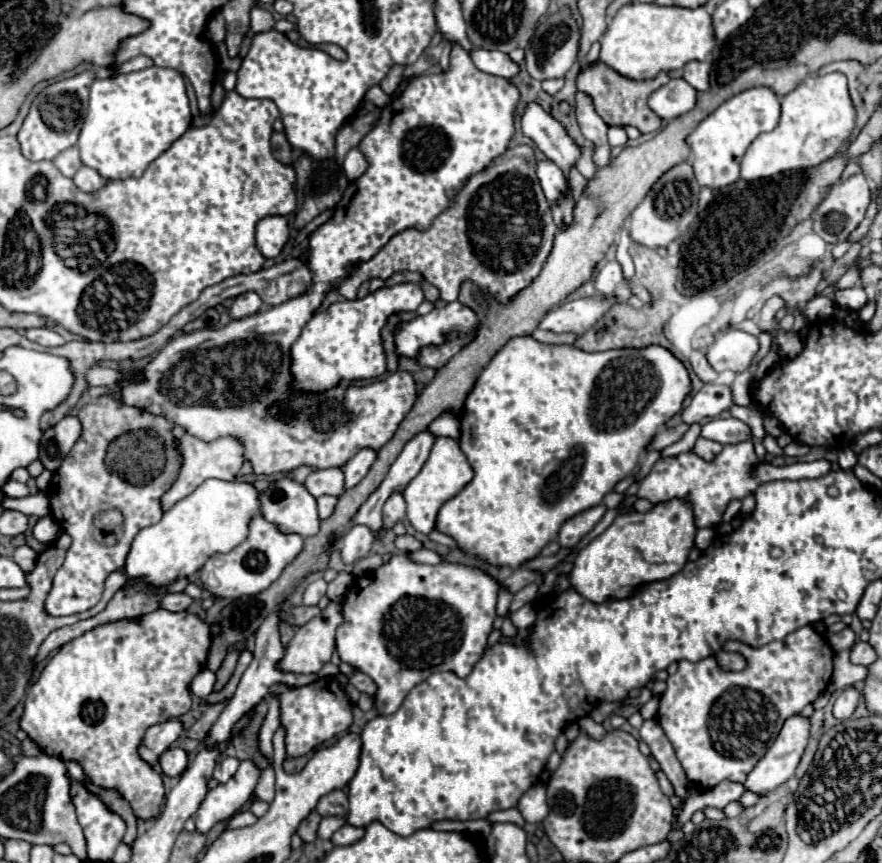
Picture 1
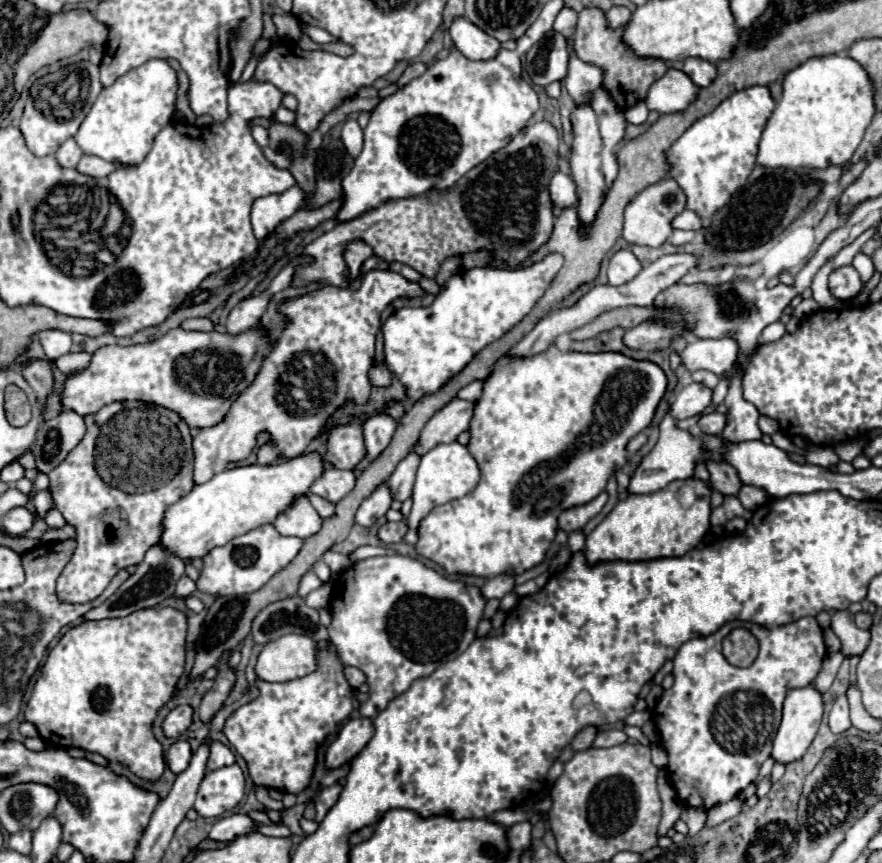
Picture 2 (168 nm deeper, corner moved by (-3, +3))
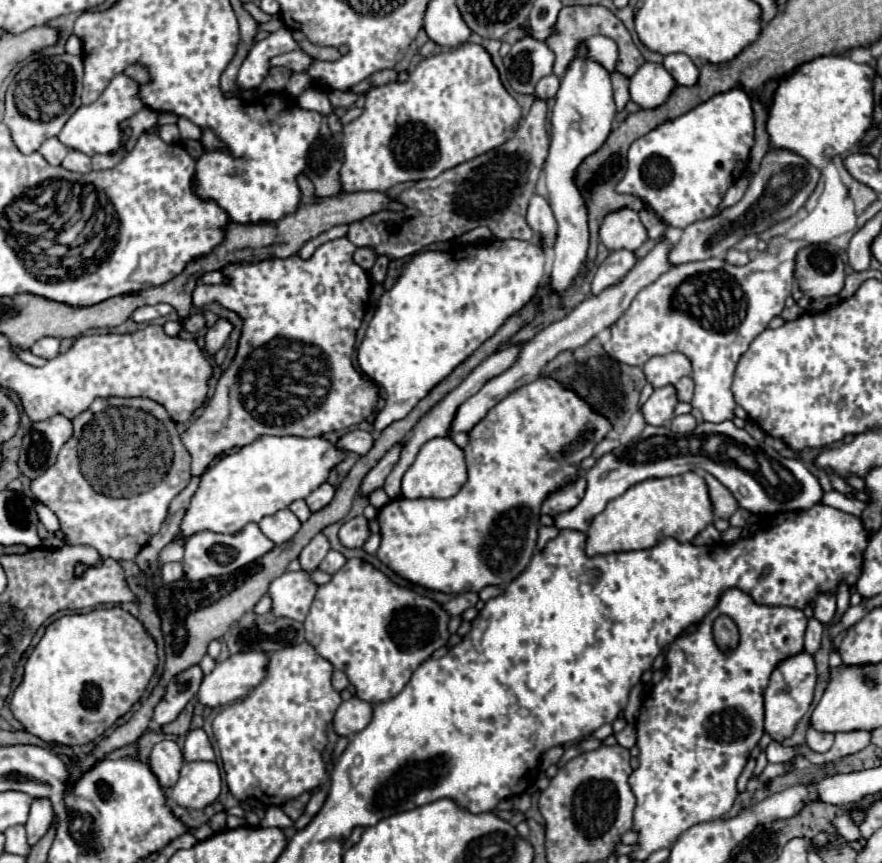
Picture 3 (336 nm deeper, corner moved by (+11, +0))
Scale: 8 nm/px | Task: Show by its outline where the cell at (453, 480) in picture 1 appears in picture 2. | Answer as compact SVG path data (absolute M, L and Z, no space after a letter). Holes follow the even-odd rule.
M452 442L452 444L440 444L436 448L432 448L432 452L422 456L420 466L418 466L414 494L412 494L414 504L412 504L412 512L408 516L410 528L418 528L418 524L428 516L428 512L434 506L446 504L448 500L454 500L454 498L462 498L464 494L474 490L478 480L480 480L478 464L476 464L476 460L472 458L472 454L468 452L466 446Z

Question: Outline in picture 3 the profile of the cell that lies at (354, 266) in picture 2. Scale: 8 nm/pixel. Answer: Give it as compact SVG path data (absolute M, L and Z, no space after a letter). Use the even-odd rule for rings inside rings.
M340 237L320 245L310 259L292 255L286 259L270 257L254 263L228 263L222 269L228 283L210 287L198 285L192 291L194 309L218 303L220 307L238 313L242 319L242 333L236 355L216 385L216 393L210 405L214 411L204 411L182 433L182 443L192 455L192 475L202 475L218 455L234 447L244 447L256 437L324 435L360 423L374 413L374 407L378 403L374 383L358 373L352 365L356 331L364 317L362 297L368 297L370 293L368 273L352 259L355 250L356 247L348 237Z

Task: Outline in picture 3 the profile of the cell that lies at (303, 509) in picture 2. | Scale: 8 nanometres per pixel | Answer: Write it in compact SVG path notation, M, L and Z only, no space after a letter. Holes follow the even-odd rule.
M282 509L272 515L266 515L260 521L262 533L276 545L282 545L288 539L292 539L296 535L296 531L300 529L300 525L302 523L296 519L296 515L290 515L290 509Z

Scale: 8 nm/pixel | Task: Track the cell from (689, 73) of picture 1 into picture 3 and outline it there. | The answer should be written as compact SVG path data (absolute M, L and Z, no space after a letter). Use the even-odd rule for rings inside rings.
M672 53L672 55L666 55L664 57L664 63L666 71L674 77L674 81L678 85L686 85L686 87L692 87L696 85L698 81L698 67L692 63L692 59L684 53Z

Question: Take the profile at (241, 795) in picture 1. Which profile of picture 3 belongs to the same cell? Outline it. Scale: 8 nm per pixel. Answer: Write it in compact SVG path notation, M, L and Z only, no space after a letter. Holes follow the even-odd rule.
M206 761L184 763L178 783L172 787L172 799L186 809L204 809L220 795L222 779L218 765Z

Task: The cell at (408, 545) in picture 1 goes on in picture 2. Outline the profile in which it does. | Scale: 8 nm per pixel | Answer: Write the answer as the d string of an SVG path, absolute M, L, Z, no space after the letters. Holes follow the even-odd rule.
M410 502L404 504L404 510L402 510L402 520L400 522L386 522L384 526L380 526L378 530L378 538L384 542L384 544L398 544L402 542L404 534L408 532L408 510L410 510Z

